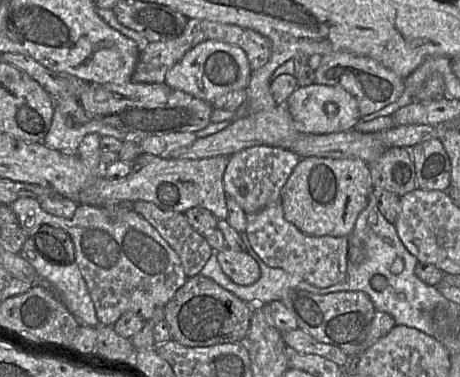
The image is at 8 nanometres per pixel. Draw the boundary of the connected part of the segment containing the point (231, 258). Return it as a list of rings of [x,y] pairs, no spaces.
[[[225,247],[216,253],[223,273],[234,283],[248,286],[260,278],[260,268],[247,252],[239,252]]]

